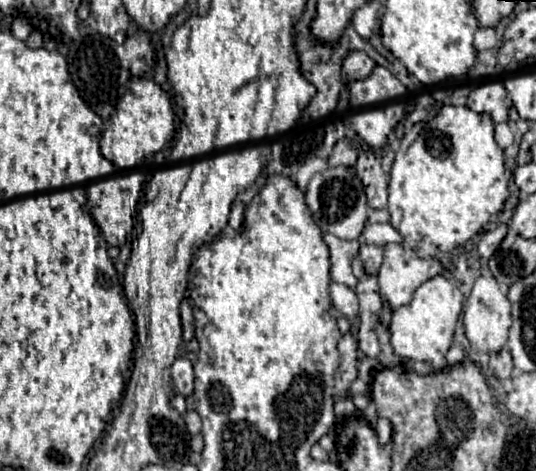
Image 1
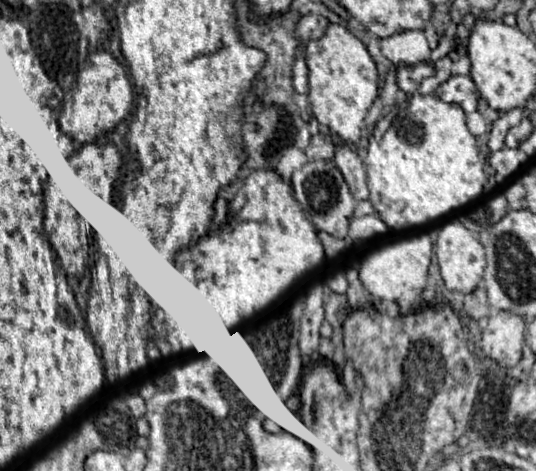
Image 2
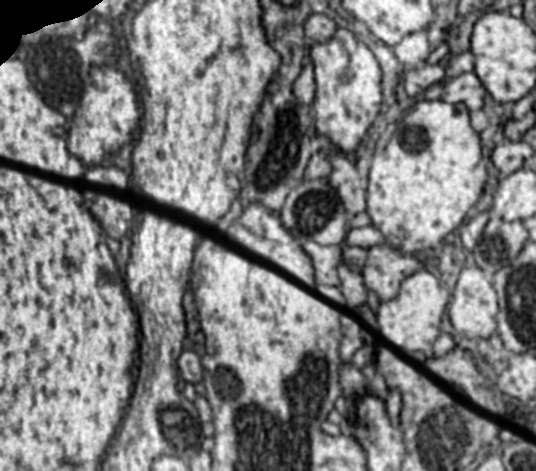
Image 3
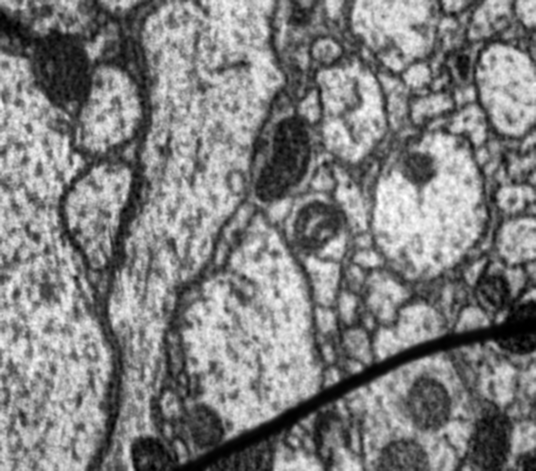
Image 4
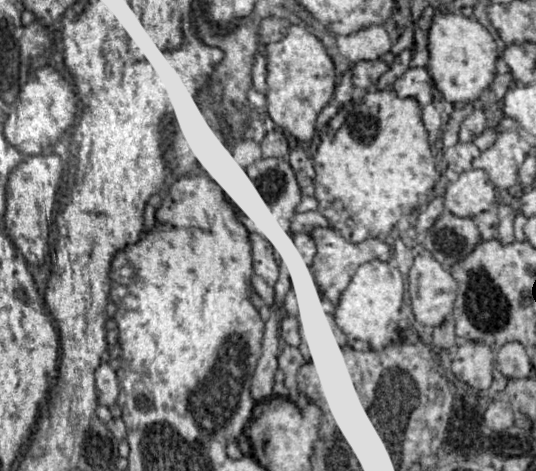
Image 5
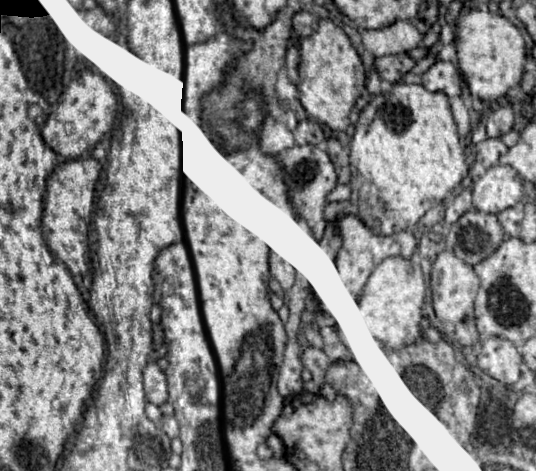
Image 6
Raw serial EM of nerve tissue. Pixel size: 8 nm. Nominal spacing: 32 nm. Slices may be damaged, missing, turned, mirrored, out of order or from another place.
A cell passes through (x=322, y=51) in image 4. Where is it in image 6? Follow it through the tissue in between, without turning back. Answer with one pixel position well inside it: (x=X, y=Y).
(x=303, y=22)

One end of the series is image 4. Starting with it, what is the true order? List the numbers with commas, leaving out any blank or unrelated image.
4, 3, 1, 2, 5, 6

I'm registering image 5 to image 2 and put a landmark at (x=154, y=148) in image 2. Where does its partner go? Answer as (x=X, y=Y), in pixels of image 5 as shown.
(x=94, y=156)

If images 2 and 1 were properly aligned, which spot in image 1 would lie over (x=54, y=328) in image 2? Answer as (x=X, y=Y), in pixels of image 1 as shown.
(x=91, y=292)

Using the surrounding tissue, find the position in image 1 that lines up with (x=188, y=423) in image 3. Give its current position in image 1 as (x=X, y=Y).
(x=176, y=433)

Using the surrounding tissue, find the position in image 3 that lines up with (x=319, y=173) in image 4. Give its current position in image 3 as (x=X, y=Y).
(x=313, y=160)

